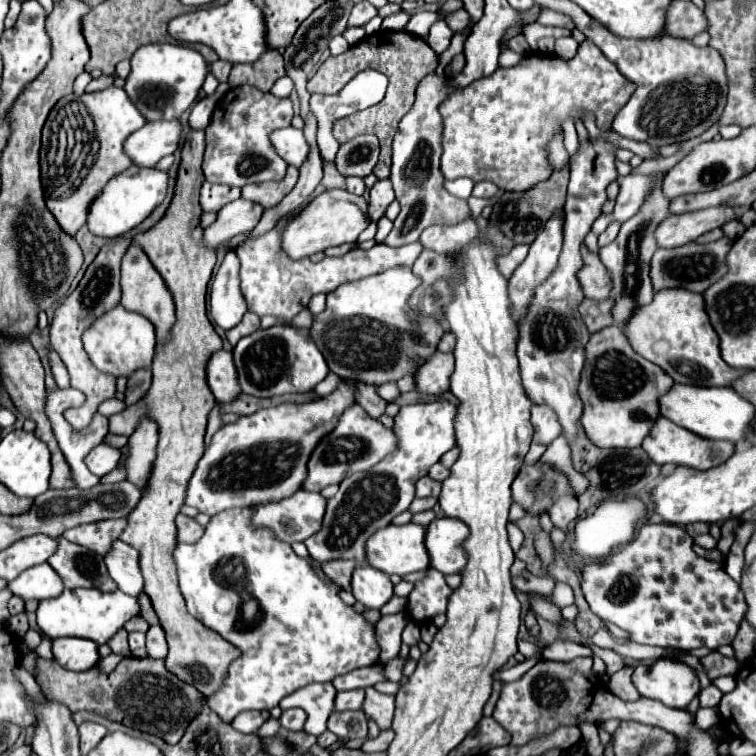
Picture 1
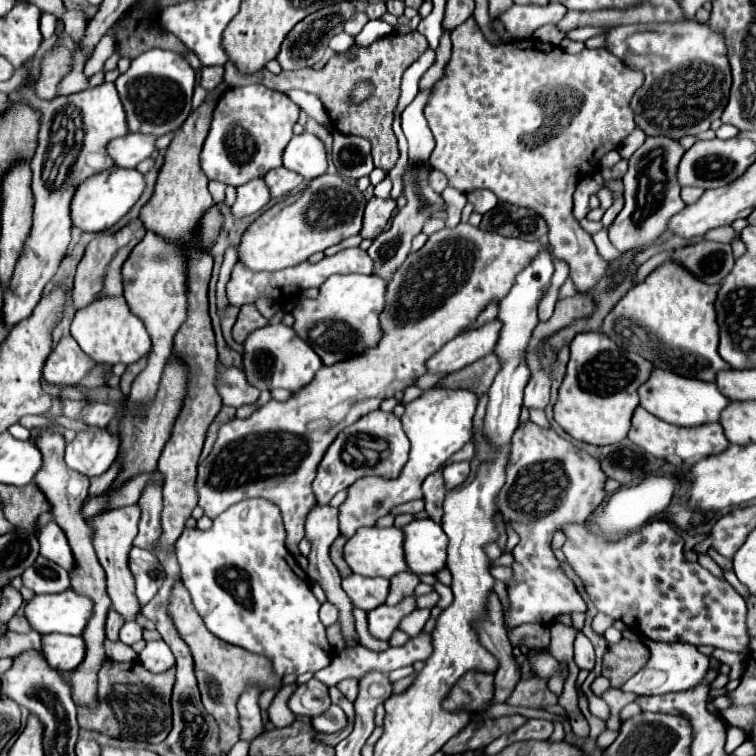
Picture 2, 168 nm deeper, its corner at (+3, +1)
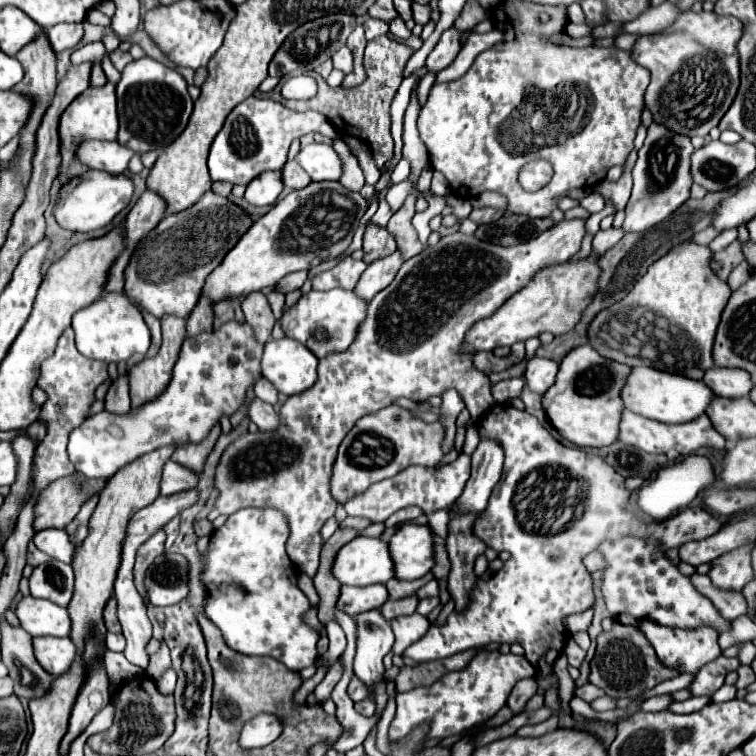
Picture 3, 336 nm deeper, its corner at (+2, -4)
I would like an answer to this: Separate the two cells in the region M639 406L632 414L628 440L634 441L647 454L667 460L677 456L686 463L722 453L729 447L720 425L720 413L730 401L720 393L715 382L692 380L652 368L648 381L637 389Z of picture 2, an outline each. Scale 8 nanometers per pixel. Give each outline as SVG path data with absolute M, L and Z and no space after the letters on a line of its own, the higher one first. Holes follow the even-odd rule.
M656 367L652 368L648 381L640 385L637 392L639 407L643 407L666 423L680 427L696 427L719 422L721 411L730 403L728 398L720 393L715 382L692 380Z
M639 406L634 409L632 414L627 438L634 441L649 455L662 458L665 461L676 455L686 463L694 463L701 458L717 455L729 447L728 438L724 436L724 430L722 430L720 422L697 425L696 427L680 427L666 423L663 419L658 419L658 417Z

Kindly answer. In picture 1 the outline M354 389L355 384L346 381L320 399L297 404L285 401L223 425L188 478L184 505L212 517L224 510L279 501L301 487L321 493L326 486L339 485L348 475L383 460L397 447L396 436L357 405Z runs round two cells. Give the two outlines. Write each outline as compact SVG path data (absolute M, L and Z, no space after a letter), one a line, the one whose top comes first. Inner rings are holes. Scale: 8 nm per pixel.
M346 381L339 384L332 394L320 399L306 403L296 401L297 404L288 404L289 401L285 401L279 405L260 409L251 415L238 416L232 424L223 425L211 437L193 475L188 478L184 505L194 507L198 513L202 512L212 517L224 510L247 508L257 503L279 501L292 496L296 490L300 490L304 478L307 477L308 457L316 443L333 431L340 415L347 407L356 404L354 389L355 384Z
M357 403L353 404L340 415L333 431L316 443L308 457L307 477L304 478L302 487L310 492L321 493L326 486L339 485L350 474L368 470L396 447L397 441L393 429L388 429L378 419L371 418Z

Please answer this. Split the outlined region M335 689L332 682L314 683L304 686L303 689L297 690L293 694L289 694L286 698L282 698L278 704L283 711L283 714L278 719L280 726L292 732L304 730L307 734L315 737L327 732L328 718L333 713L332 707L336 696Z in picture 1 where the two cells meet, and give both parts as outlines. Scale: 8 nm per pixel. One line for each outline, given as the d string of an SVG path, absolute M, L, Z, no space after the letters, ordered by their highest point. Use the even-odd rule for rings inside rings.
M332 682L314 683L282 698L278 706L281 710L301 708L307 712L304 731L315 737L328 730L328 718L333 713L332 707L336 696Z
M291 708L284 710L279 717L279 723L285 730L292 732L301 732L304 730L305 722L307 720L307 712L301 708Z

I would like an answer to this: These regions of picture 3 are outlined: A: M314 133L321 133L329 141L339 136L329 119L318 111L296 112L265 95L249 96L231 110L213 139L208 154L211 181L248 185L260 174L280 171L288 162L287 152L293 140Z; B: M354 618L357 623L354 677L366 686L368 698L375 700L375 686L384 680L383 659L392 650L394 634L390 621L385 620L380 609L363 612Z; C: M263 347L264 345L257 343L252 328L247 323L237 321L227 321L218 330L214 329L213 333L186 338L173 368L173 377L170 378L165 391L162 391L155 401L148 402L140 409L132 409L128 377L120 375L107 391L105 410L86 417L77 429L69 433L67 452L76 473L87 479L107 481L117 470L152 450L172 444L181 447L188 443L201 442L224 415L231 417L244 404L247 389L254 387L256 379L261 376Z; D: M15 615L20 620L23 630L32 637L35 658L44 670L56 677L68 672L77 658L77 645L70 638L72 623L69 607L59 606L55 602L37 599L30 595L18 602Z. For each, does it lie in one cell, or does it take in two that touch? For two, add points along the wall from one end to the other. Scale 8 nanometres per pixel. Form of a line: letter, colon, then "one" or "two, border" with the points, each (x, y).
A: one
B: one
C: two, border (131, 408), (125, 414), (111, 413), (104, 410)
D: two, border (32, 637), (51, 636), (69, 637)

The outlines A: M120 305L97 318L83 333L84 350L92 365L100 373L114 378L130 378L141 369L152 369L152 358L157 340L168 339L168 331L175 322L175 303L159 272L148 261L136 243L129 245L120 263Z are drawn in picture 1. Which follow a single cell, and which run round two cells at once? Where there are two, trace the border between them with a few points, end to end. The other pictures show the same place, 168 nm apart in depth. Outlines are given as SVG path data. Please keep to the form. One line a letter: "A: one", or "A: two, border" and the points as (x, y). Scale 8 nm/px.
A: two, border (119, 305), (143, 315), (152, 324), (157, 339)

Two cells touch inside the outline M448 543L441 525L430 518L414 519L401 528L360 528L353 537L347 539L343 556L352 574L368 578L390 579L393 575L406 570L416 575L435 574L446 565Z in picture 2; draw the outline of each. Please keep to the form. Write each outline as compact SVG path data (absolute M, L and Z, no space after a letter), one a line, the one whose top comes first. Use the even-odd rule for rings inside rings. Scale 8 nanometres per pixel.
M414 519L401 527L404 533L404 559L416 575L435 574L447 560L448 538L432 519Z
M377 526L360 528L356 534L347 539L343 556L352 574L363 577L382 577L390 579L397 573L408 570L404 559L404 533L394 526L380 528Z

